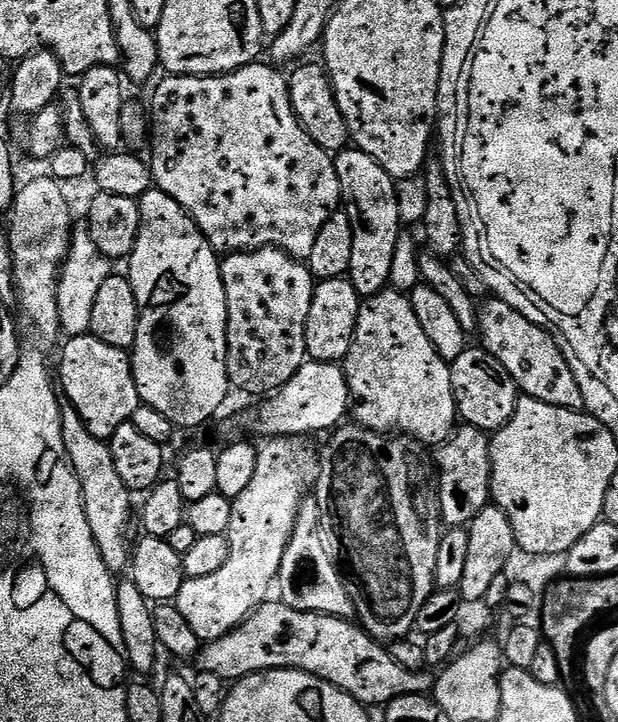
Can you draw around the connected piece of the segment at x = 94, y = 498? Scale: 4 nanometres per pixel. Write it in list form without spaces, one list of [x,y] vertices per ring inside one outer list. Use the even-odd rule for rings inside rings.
[[[63,394],[59,395],[59,410],[62,417],[63,442],[83,492],[83,506],[91,533],[94,534],[94,540],[107,568],[118,574],[122,569],[125,571],[130,564],[130,544],[126,542],[125,528],[130,518],[132,493],[115,469],[109,443],[90,434],[82,422],[81,415],[74,410],[73,404]]]

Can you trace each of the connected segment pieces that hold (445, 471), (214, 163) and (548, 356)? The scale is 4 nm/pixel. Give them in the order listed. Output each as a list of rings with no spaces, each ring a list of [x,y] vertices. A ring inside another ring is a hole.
[[[457,427],[454,435],[439,445],[437,452],[440,452],[435,463],[438,465],[441,521],[448,528],[463,528],[490,504],[492,446],[489,433],[481,428]]]
[[[257,62],[239,68],[237,72],[226,72],[222,76],[173,76],[165,75],[164,81],[156,88],[150,100],[150,163],[155,187],[170,194],[188,212],[188,217],[202,230],[202,234],[215,248],[217,253],[253,252],[255,248],[280,248],[289,252],[297,260],[307,261],[310,250],[314,250],[314,241],[318,239],[318,230],[326,226],[333,212],[341,207],[340,183],[336,173],[335,159],[321,150],[306,134],[300,119],[294,114],[290,94],[288,93],[288,76],[277,70],[271,63]]]
[[[488,298],[483,301],[478,312],[479,343],[506,366],[506,374],[514,378],[517,389],[530,398],[538,398],[538,402],[546,402],[550,406],[558,406],[575,412],[585,411],[582,389],[578,387],[578,378],[574,378],[574,370],[570,370],[570,362],[564,357],[565,349],[542,326],[530,322],[514,306],[504,300]]]

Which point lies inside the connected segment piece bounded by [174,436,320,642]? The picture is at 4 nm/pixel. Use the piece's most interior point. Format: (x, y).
(263, 517)

